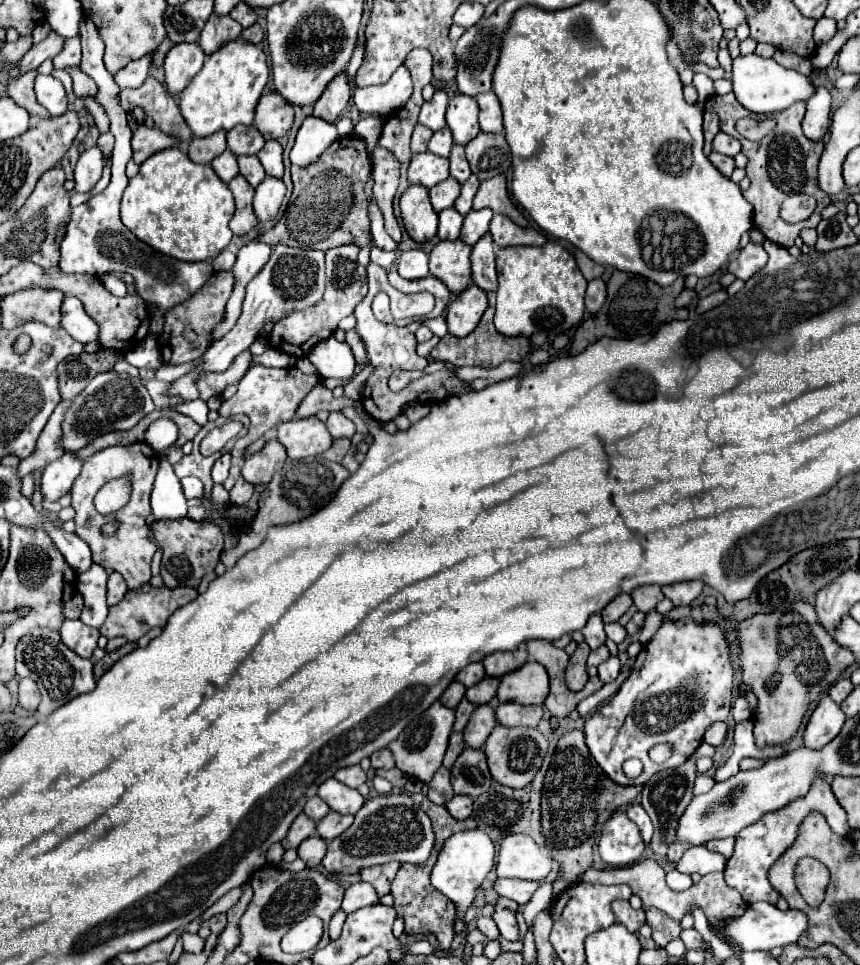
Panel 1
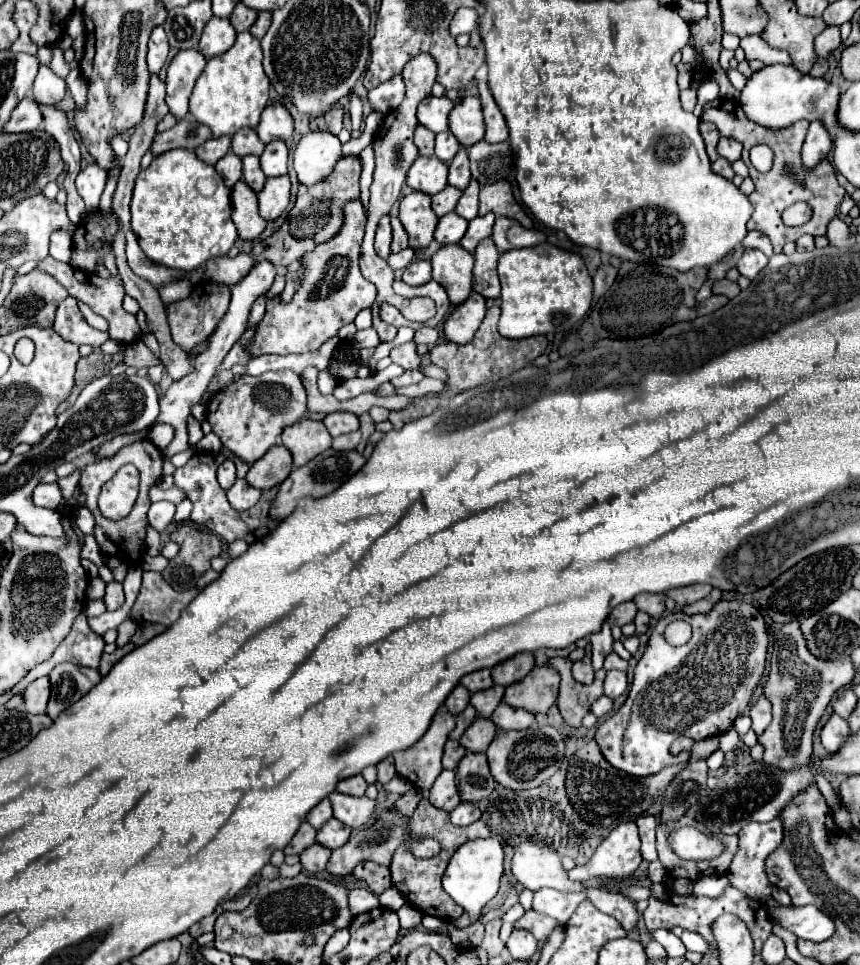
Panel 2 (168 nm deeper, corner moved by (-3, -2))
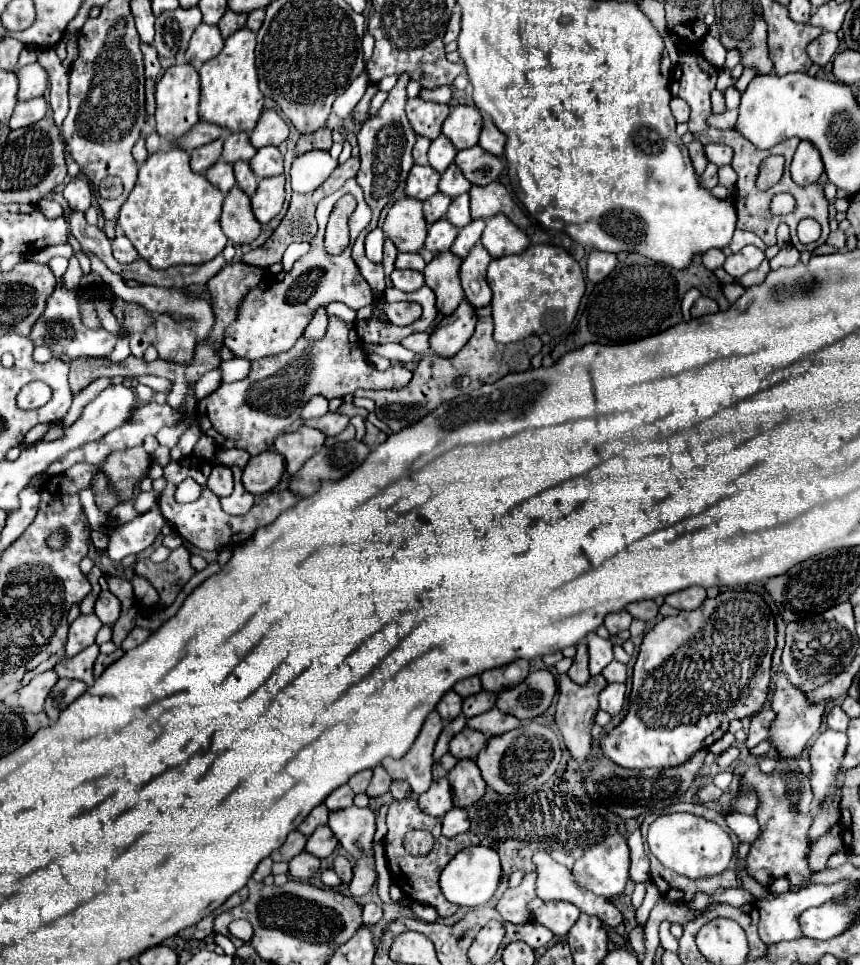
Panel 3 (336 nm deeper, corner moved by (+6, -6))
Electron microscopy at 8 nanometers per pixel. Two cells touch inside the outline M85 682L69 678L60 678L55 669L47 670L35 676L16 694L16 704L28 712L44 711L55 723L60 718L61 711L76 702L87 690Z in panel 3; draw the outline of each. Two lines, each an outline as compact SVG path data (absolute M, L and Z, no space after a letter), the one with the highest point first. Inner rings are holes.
M55 669L47 670L43 674L35 676L29 684L22 685L22 688L19 689L16 694L16 698L19 697L19 700L16 700L16 704L28 712L44 711L46 698L58 680L60 677Z
M60 678L56 686L51 689L44 704L44 712L48 715L50 723L55 723L60 718L61 711L76 702L87 690L85 682L69 678Z

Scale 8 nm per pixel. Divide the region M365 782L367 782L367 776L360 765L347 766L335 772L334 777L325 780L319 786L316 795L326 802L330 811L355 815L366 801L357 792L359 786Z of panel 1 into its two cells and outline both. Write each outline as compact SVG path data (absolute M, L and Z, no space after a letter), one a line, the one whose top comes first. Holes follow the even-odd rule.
M360 765L347 766L347 768L340 768L335 772L334 777L341 784L351 789L358 789L363 783L367 782L367 776Z
M335 777L328 778L318 788L316 795L325 801L330 811L339 814L355 815L363 807L366 799L361 796L357 789L351 789L345 784L339 783Z

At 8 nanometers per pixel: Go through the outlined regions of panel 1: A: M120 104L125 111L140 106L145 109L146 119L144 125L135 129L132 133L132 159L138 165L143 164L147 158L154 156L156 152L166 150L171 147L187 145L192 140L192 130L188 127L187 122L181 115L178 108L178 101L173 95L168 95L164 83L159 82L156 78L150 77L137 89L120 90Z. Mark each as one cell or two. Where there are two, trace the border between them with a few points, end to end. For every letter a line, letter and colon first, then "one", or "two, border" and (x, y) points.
A: two, border (144, 125), (156, 127), (173, 135), (181, 143)

